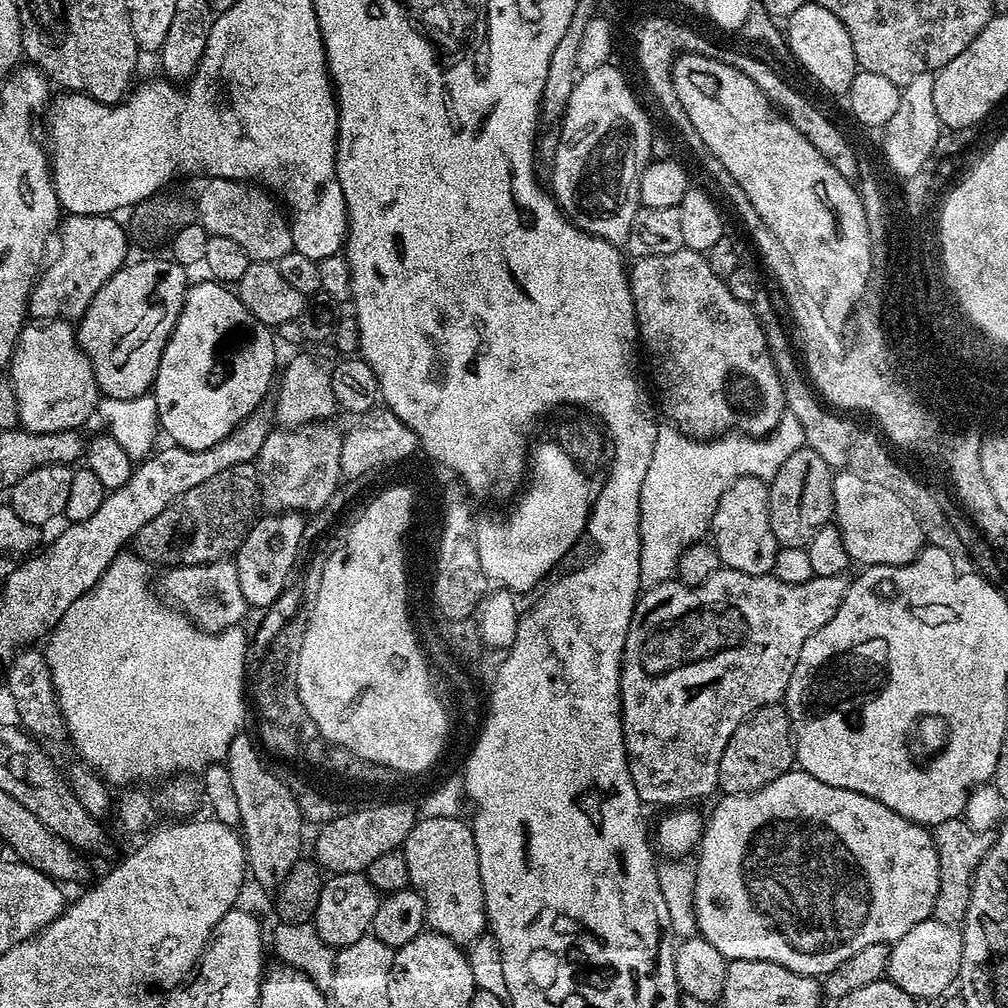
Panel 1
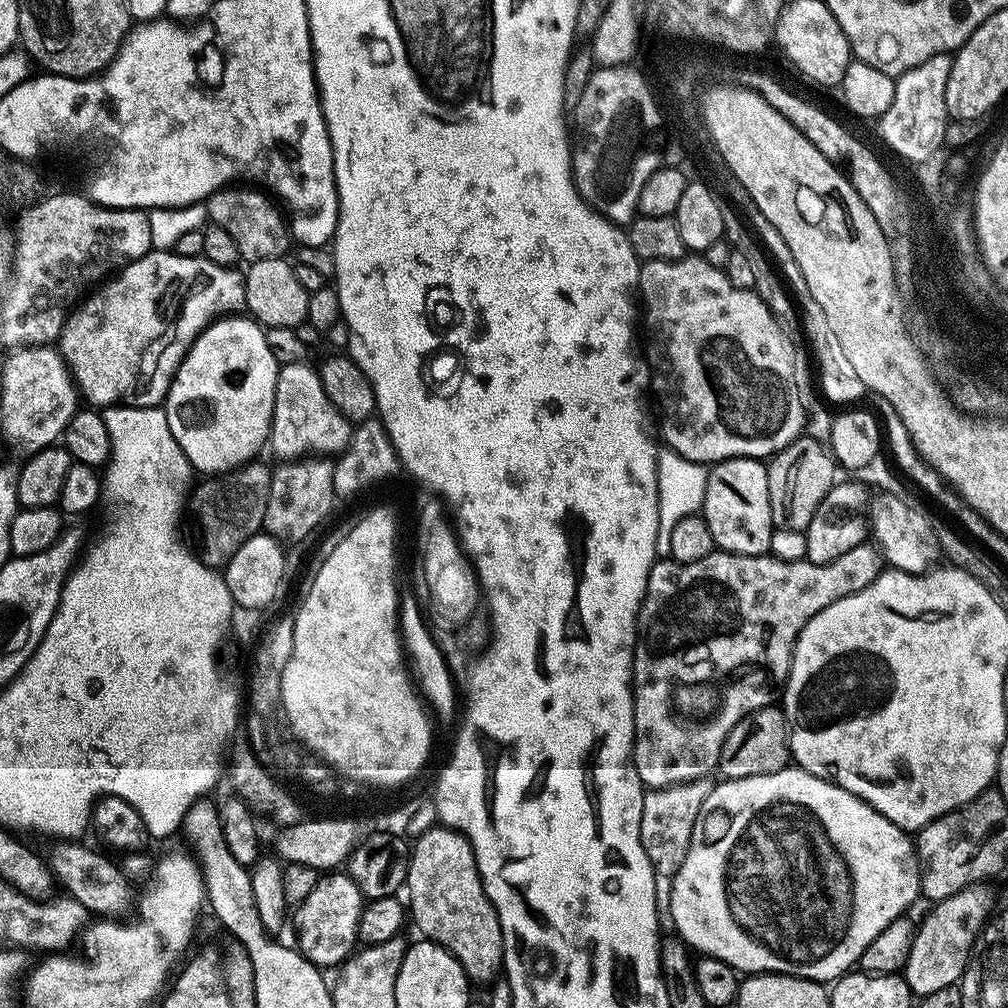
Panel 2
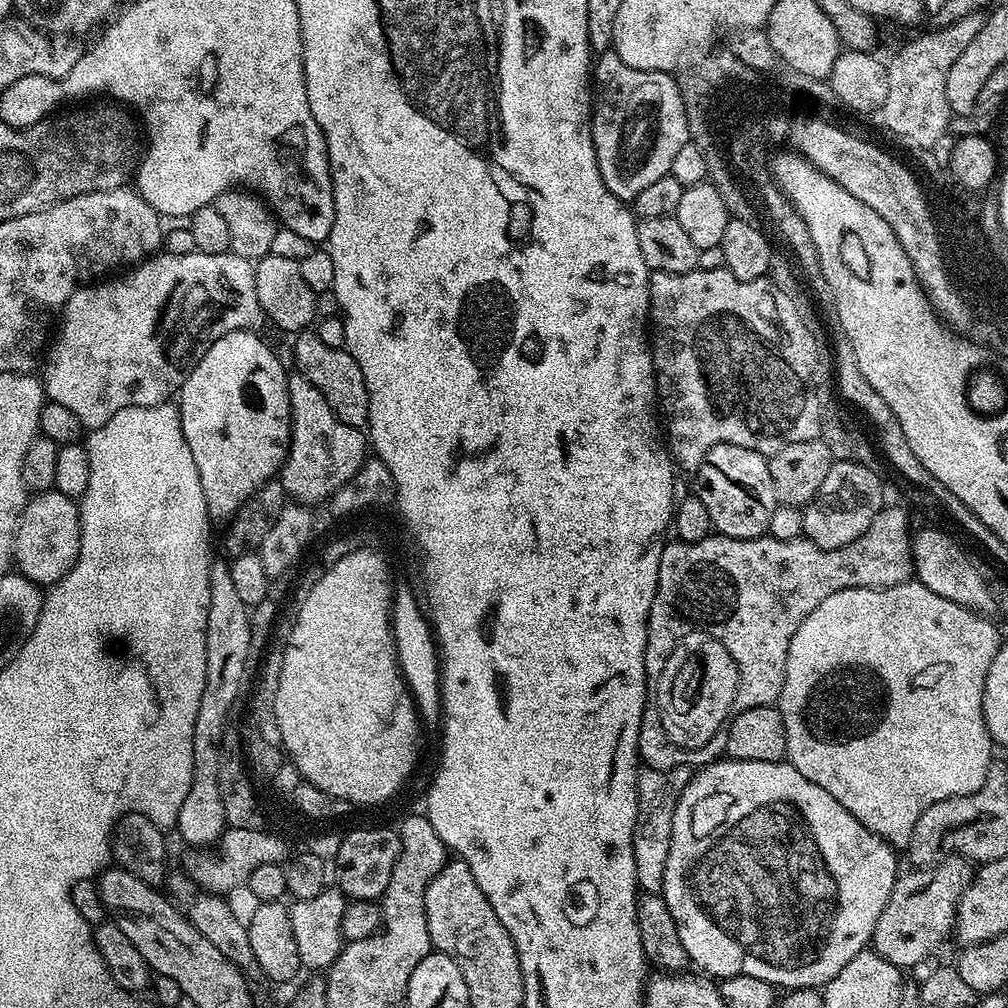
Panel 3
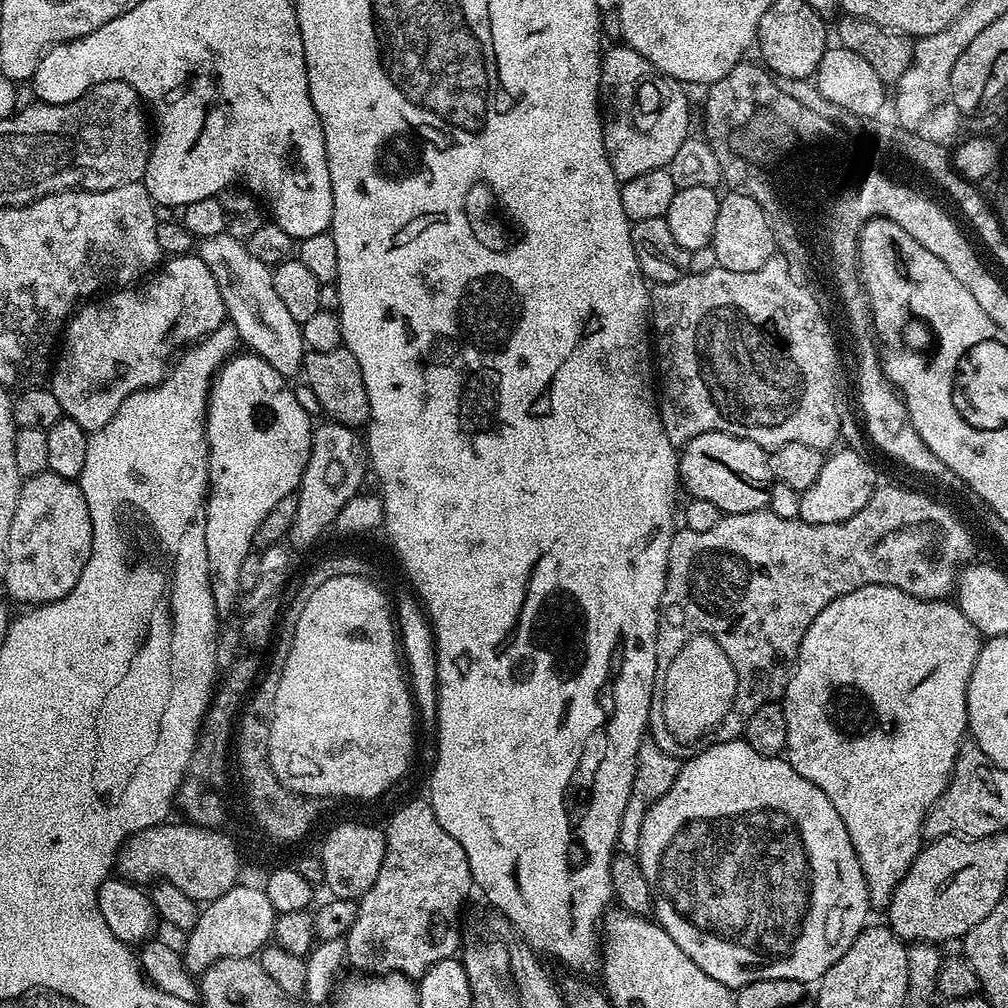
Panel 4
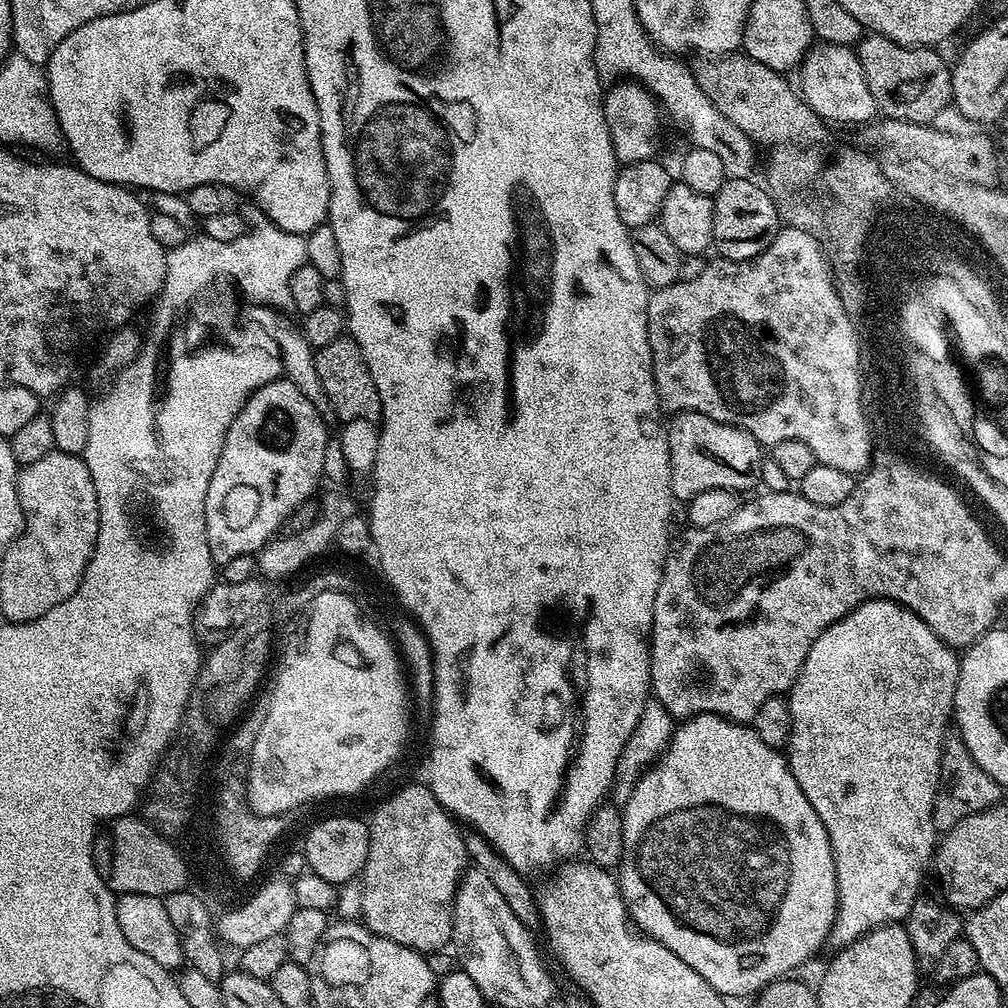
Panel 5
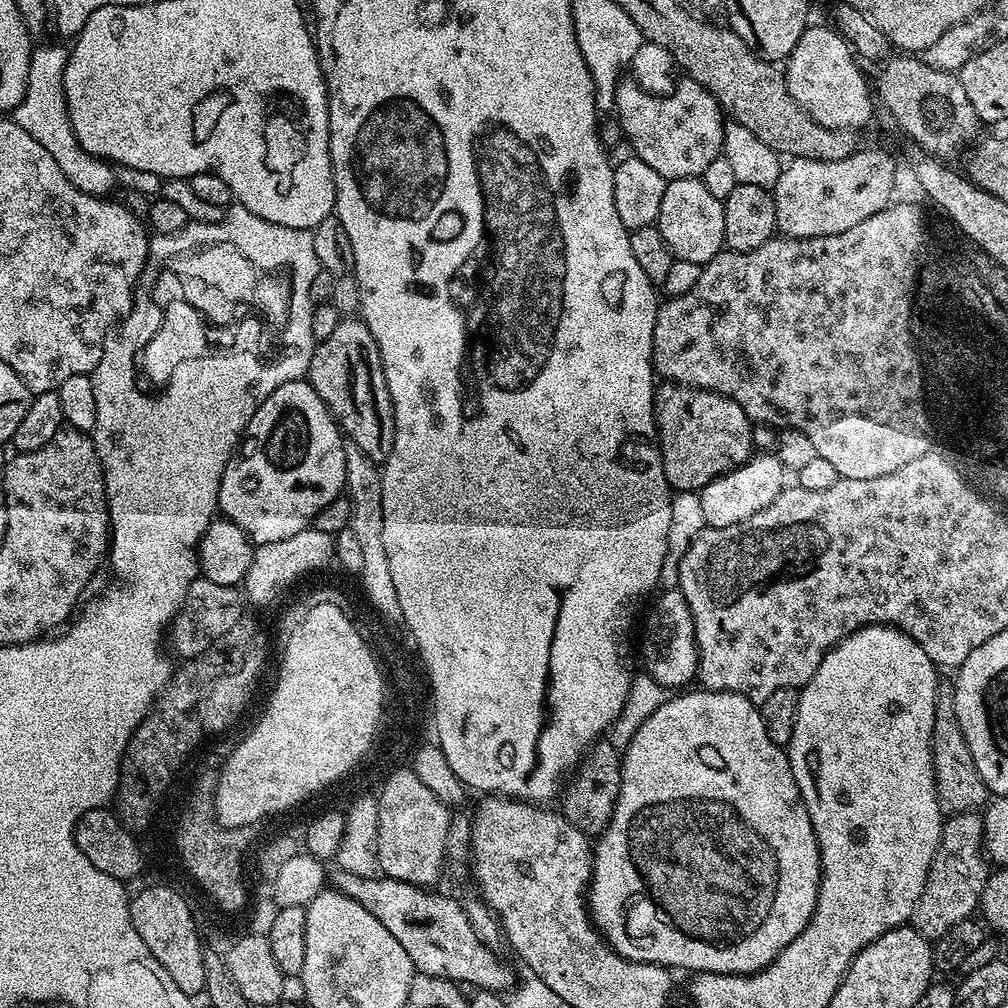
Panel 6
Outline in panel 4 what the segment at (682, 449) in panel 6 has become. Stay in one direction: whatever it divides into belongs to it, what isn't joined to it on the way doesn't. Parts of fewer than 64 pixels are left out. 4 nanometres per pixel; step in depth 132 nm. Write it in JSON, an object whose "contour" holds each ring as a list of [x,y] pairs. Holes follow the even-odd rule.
{"contour":[[[703,432],[683,445],[678,456],[680,484],[694,500],[714,502],[721,514],[733,516],[747,512],[762,512],[769,507],[774,483],[770,474],[768,452],[758,442],[721,432]]]}

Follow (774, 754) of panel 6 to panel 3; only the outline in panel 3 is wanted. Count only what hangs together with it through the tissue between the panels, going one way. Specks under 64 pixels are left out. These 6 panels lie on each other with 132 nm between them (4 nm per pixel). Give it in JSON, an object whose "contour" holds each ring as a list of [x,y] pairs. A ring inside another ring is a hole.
{"contour":[[[721,758],[717,764],[708,764],[701,772],[697,771],[692,780],[682,790],[678,798],[678,806],[674,810],[674,826],[670,834],[670,854],[666,854],[666,872],[664,874],[663,898],[666,906],[670,906],[670,914],[674,914],[674,922],[678,926],[678,938],[682,938],[682,946],[686,946],[686,954],[693,965],[700,967],[701,973],[712,978],[726,976],[749,976],[762,978],[784,990],[797,988],[823,989],[829,984],[858,953],[871,945],[874,926],[886,910],[886,902],[890,902],[890,890],[894,890],[894,882],[898,875],[896,856],[892,845],[887,844],[881,836],[875,836],[838,798],[826,794],[822,786],[810,782],[790,762],[746,762],[745,760],[729,760]]]}

